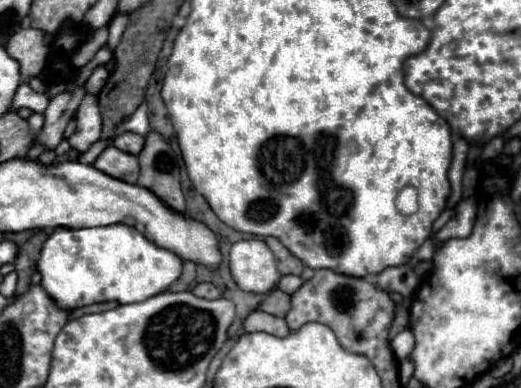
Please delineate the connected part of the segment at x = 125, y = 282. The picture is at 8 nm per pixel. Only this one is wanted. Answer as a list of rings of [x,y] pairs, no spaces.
[[[127,224],[101,228],[55,228],[41,248],[37,262],[41,288],[61,310],[75,310],[95,302],[143,302],[155,294],[167,292],[179,280],[183,262],[177,254],[157,248],[141,232]]]

